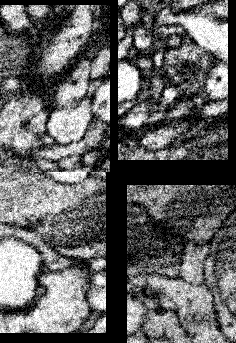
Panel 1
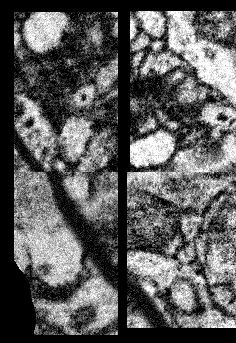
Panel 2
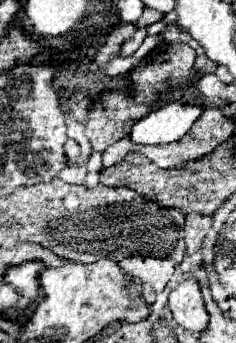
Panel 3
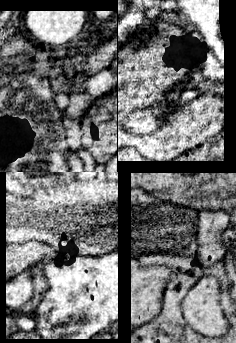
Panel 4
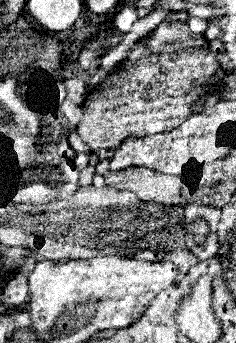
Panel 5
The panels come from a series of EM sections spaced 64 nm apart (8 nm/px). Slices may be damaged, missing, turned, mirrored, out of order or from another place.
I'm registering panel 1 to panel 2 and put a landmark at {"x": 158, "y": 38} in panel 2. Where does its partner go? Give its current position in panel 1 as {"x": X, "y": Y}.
{"x": 153, "y": 5}

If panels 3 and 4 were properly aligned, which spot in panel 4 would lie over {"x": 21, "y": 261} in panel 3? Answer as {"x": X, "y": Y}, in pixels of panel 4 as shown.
{"x": 27, "y": 256}

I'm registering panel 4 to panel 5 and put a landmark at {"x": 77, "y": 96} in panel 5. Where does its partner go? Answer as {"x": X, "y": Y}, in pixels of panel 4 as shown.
{"x": 78, "y": 104}

